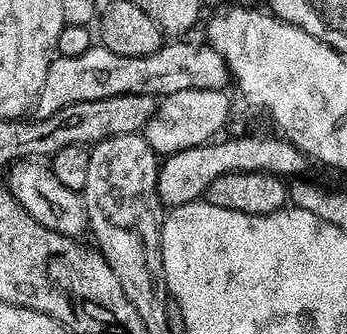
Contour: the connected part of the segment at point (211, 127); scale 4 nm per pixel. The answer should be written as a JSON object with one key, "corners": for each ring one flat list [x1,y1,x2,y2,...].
{"corners":[[186,90,165,96,144,130,151,150,164,157,198,147,199,135,205,135,208,141,215,140,230,117,232,103,227,95,224,91]]}

